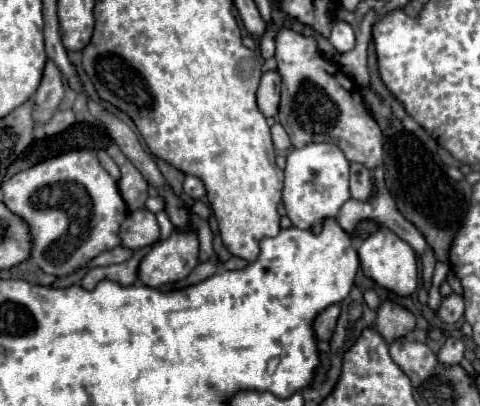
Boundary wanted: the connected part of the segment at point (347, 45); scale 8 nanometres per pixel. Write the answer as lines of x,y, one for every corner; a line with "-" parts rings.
335,22
331,26
331,34
329,34
329,40
331,44
335,46
335,50
339,54
343,52
349,52
351,48
355,48
355,34
353,34
353,28
345,22

